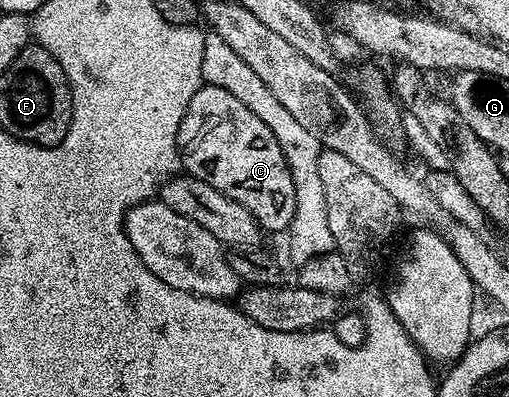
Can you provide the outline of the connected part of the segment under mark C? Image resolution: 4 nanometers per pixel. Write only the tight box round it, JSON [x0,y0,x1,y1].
[177,84,295,233]

